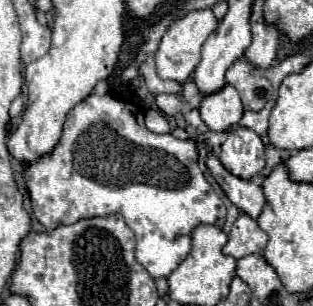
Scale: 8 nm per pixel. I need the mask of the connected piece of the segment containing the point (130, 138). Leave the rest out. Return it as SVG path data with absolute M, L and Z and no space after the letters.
M104 80L96 84L94 92L86 100L82 100L76 108L70 110L70 114L66 118L66 124L64 124L62 140L58 142L54 152L50 156L42 156L34 164L28 164L24 168L24 178L26 178L26 186L28 186L28 192L30 192L30 200L32 200L32 212L40 220L40 224L44 224L48 230L52 230L52 228L56 228L60 224L74 224L74 222L78 222L82 218L120 214L126 220L126 224L132 228L132 232L136 234L136 260L148 270L148 274L154 280L168 278L170 272L174 268L178 268L178 264L188 256L188 252L192 248L192 230L198 224L212 224L212 226L222 228L224 222L226 222L226 206L224 206L224 202L220 200L220 196L214 192L214 188L210 186L210 182L204 178L202 170L198 168L198 148L196 148L196 142L192 138L180 140L180 138L174 138L172 134L154 134L154 132L150 132L144 126L144 110L140 106L132 104L132 102L122 102L122 100L112 98L108 94L108 90L106 90L106 82Z

